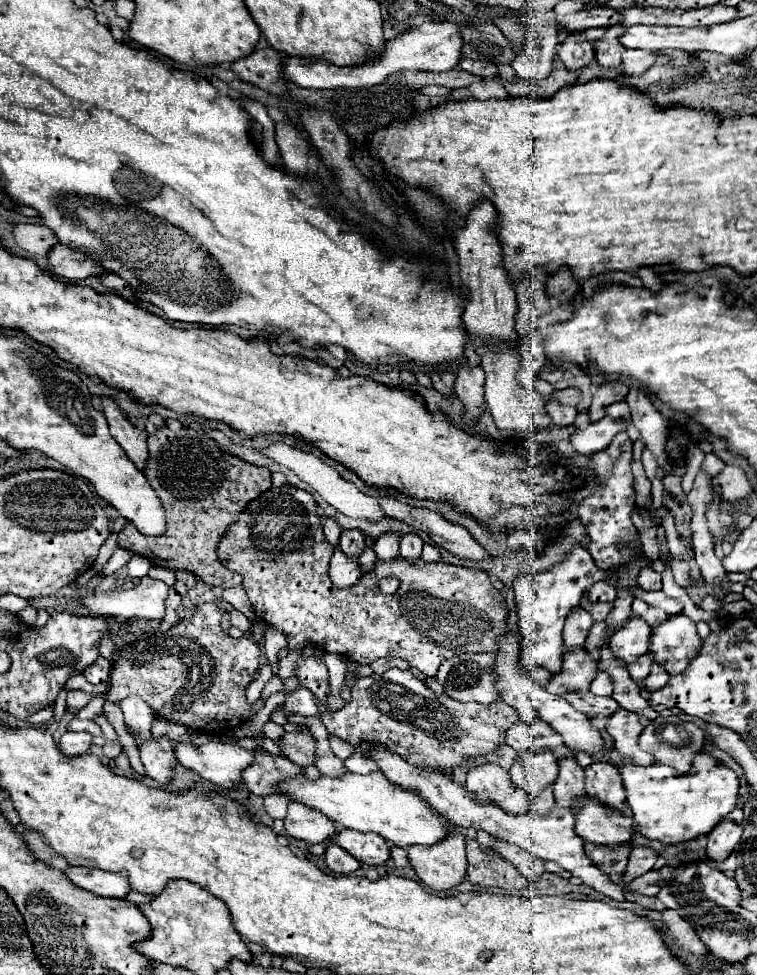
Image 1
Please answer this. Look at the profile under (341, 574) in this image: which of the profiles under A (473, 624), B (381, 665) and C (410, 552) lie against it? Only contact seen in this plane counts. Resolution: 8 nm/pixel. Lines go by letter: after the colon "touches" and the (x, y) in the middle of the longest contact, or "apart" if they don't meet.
A: touches (330, 578)
B: apart
C: apart

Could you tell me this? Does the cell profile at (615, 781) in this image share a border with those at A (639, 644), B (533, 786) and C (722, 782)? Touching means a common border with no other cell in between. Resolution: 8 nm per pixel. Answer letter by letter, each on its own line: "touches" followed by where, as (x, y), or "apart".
A: apart
B: apart
C: touches (621, 777)

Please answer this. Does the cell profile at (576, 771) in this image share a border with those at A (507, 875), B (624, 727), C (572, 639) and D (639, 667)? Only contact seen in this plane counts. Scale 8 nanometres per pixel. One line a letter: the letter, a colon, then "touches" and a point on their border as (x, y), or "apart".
A: apart
B: apart
C: apart
D: apart

